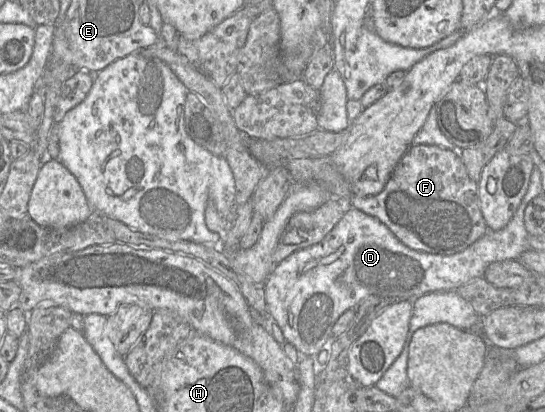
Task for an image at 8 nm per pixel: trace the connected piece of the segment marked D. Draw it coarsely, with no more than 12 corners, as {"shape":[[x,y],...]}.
{"shape":[[519,205],[453,255],[352,207],[274,266],[268,316],[317,355],[348,309],[456,291],[529,250]]}

